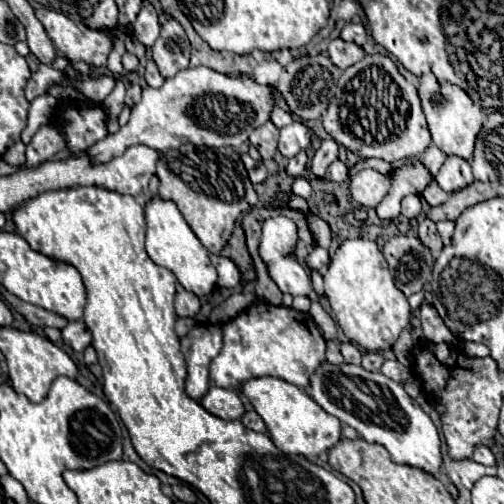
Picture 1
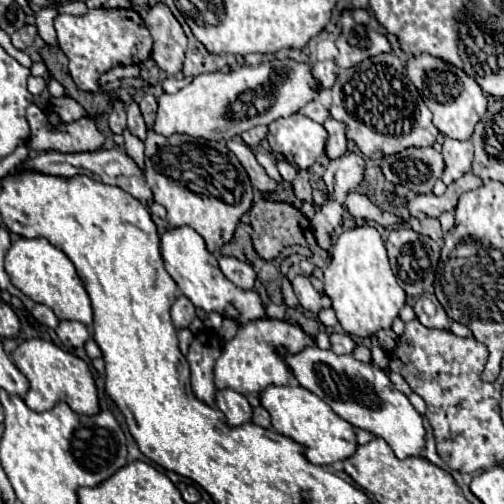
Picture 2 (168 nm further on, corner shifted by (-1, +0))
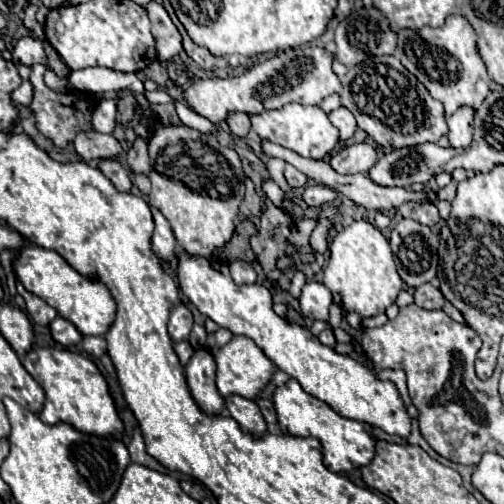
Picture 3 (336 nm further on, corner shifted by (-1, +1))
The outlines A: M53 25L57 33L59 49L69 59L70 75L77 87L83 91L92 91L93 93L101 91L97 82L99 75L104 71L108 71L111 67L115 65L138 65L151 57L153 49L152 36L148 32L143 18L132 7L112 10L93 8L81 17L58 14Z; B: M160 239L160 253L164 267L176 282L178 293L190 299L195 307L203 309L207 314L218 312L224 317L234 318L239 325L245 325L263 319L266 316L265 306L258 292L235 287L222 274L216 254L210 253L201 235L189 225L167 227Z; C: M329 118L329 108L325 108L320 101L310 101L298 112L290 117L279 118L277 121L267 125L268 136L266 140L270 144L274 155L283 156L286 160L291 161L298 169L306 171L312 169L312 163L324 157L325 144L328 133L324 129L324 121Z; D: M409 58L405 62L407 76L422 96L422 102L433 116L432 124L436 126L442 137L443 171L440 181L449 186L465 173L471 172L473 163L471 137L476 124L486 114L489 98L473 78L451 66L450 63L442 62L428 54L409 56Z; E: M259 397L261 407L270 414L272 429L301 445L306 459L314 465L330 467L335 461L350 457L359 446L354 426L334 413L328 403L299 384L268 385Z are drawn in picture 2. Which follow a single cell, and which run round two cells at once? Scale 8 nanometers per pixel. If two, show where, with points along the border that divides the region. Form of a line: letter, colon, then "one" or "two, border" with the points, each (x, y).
A: one
B: one
C: two, border (296, 112), (309, 118), (322, 124)
D: two, border (442, 138), (456, 139), (470, 140)
E: one

